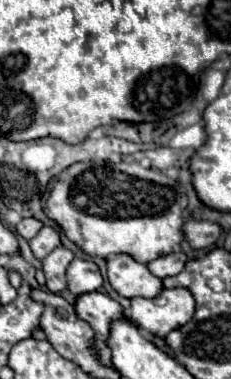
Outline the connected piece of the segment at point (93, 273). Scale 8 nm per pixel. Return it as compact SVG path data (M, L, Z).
M77 258L71 262L71 268L67 268L67 282L69 282L69 290L77 296L83 292L99 290L103 284L103 276L95 262Z

